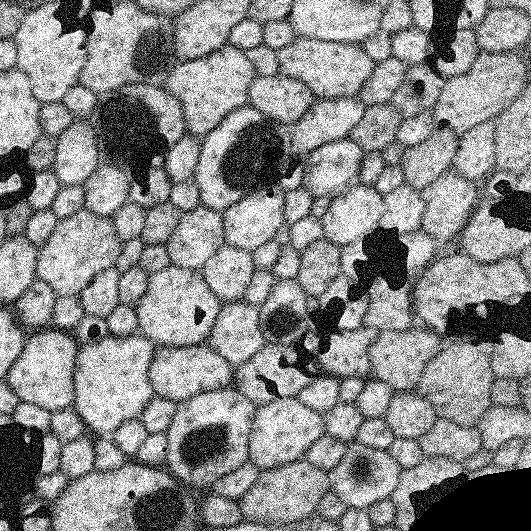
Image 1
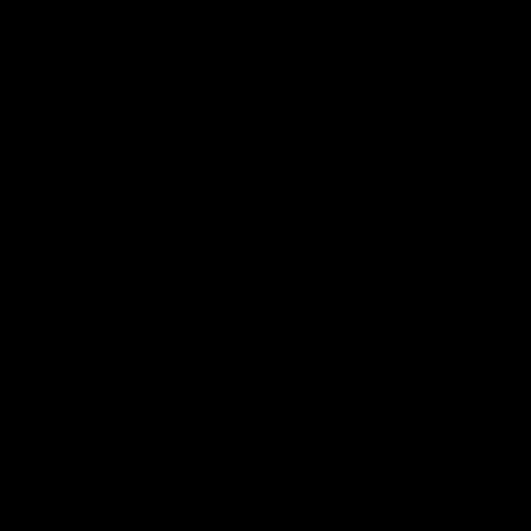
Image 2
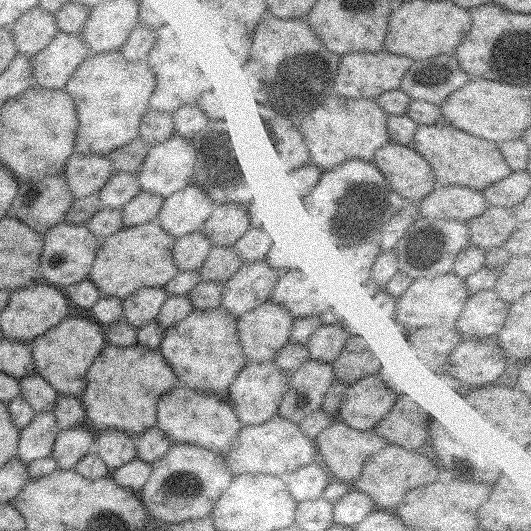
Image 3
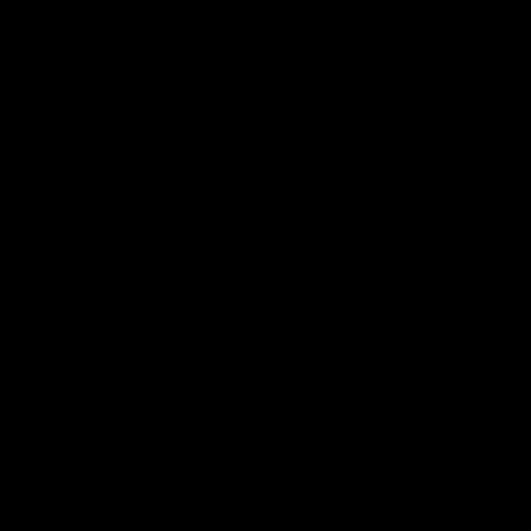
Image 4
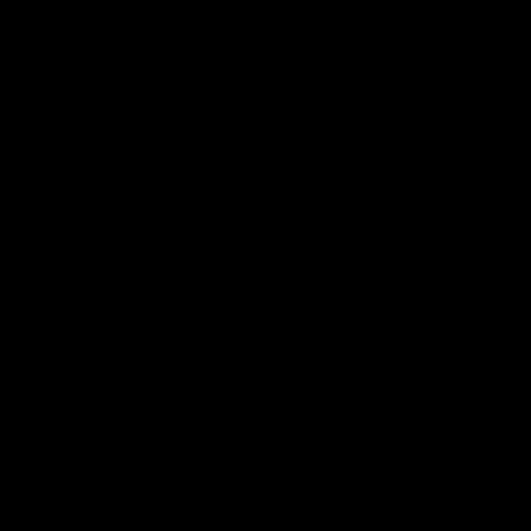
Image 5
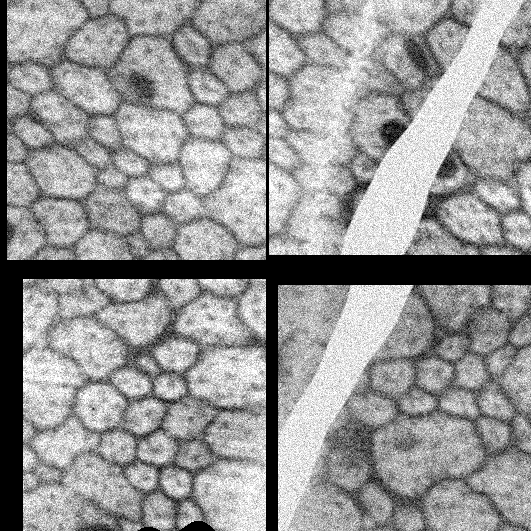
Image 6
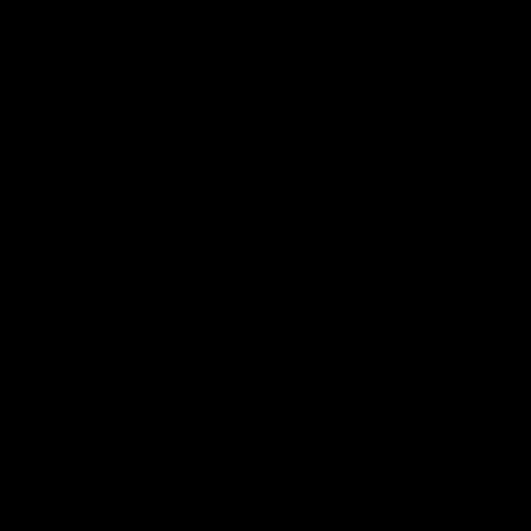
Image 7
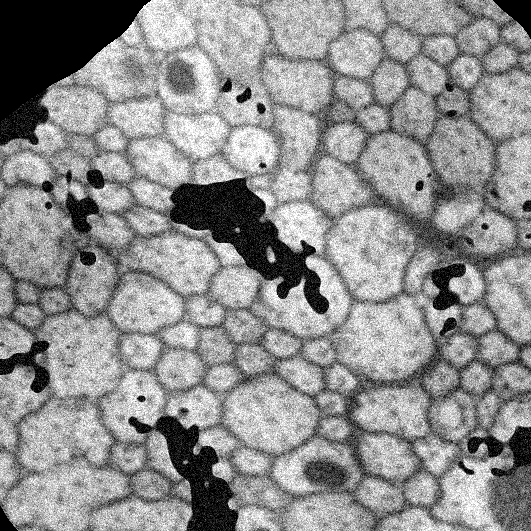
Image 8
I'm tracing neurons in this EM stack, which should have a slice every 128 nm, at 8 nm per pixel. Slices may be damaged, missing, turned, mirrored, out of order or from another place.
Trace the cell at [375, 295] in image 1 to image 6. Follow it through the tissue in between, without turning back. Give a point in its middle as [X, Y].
[80, 298]

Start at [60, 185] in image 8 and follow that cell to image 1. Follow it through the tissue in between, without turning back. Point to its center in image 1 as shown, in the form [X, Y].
[328, 119]

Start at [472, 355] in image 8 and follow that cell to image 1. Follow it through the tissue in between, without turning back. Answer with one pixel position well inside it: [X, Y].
[77, 458]

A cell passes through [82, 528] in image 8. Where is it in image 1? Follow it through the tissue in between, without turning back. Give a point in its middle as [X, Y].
[52, 45]

